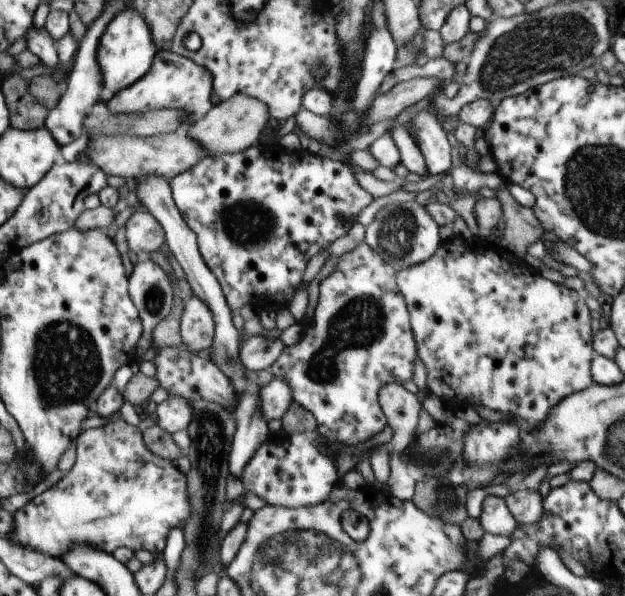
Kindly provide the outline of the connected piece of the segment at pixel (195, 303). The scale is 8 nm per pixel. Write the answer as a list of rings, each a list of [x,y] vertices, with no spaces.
[[[192,295],[185,299],[178,315],[178,335],[191,353],[202,354],[213,346],[214,318],[201,298]]]

